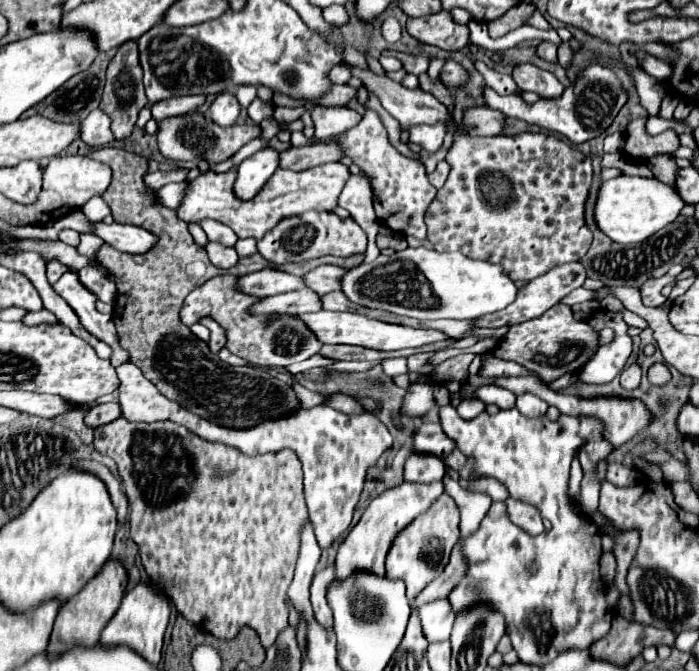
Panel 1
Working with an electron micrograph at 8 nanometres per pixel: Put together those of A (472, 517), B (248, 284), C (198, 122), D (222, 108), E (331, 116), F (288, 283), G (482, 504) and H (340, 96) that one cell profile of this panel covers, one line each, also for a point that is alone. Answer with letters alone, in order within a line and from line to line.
A G
B F
C
D
E
H

